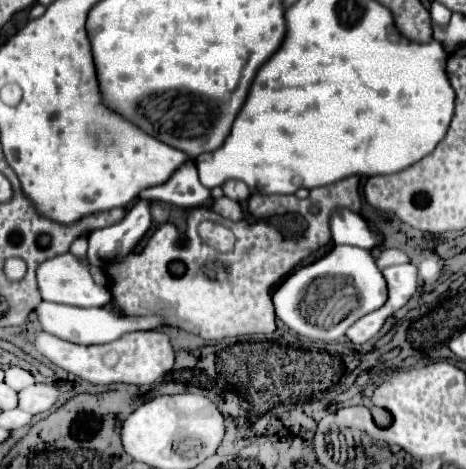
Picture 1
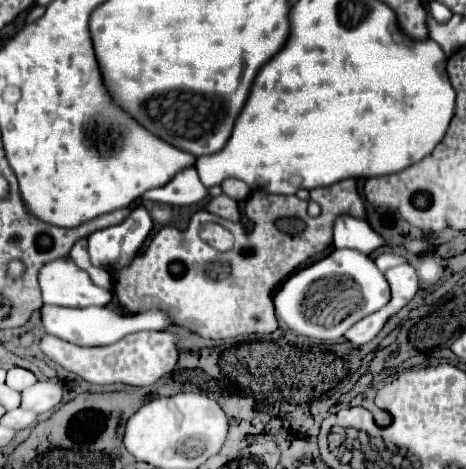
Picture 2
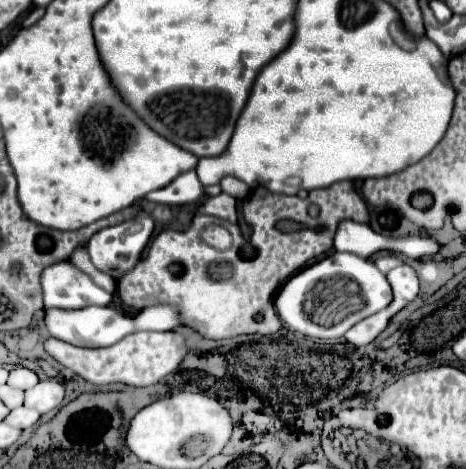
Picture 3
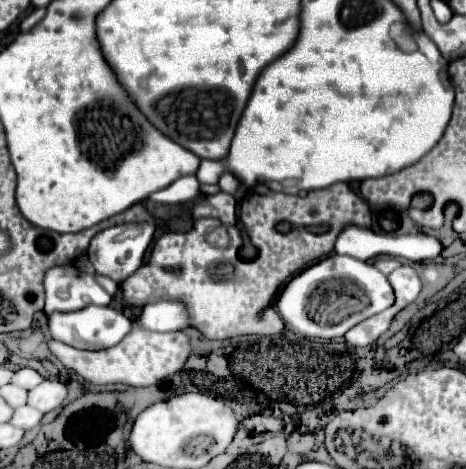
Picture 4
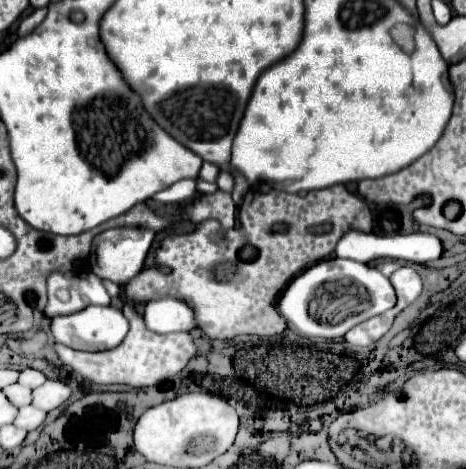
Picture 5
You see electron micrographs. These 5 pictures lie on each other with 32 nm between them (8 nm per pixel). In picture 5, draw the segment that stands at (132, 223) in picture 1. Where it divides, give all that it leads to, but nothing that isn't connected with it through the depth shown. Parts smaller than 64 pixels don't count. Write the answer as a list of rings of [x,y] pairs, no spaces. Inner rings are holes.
[[[142,226],[110,228],[102,234],[98,234],[92,242],[92,254],[90,254],[94,274],[100,278],[108,278],[120,286],[126,284],[144,266],[144,260],[146,260],[146,254],[148,254],[152,242],[154,242],[154,230],[142,228]]]

